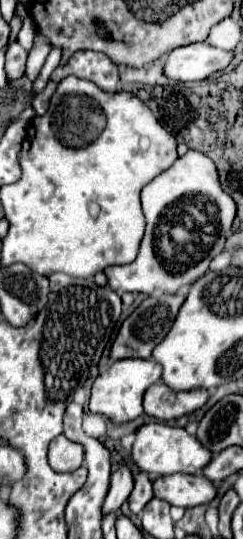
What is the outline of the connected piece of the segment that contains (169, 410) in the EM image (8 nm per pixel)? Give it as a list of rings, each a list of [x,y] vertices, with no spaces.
[[[158,382],[144,394],[144,412],[158,420],[174,420],[202,408],[206,400],[206,390],[194,390],[194,394],[174,394],[164,382]]]

